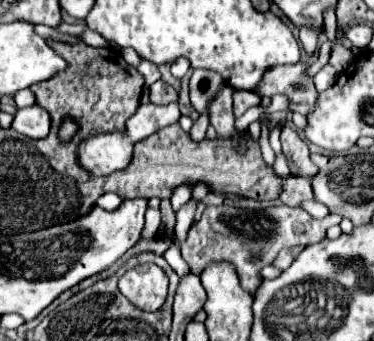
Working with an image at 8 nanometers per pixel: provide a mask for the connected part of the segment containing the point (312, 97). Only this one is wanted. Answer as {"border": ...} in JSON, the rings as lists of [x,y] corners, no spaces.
{"border":[[[307,64],[275,66],[265,74],[271,74],[271,94],[287,94],[291,98],[291,110],[309,116],[317,104],[317,90],[309,78],[303,76]]]}

